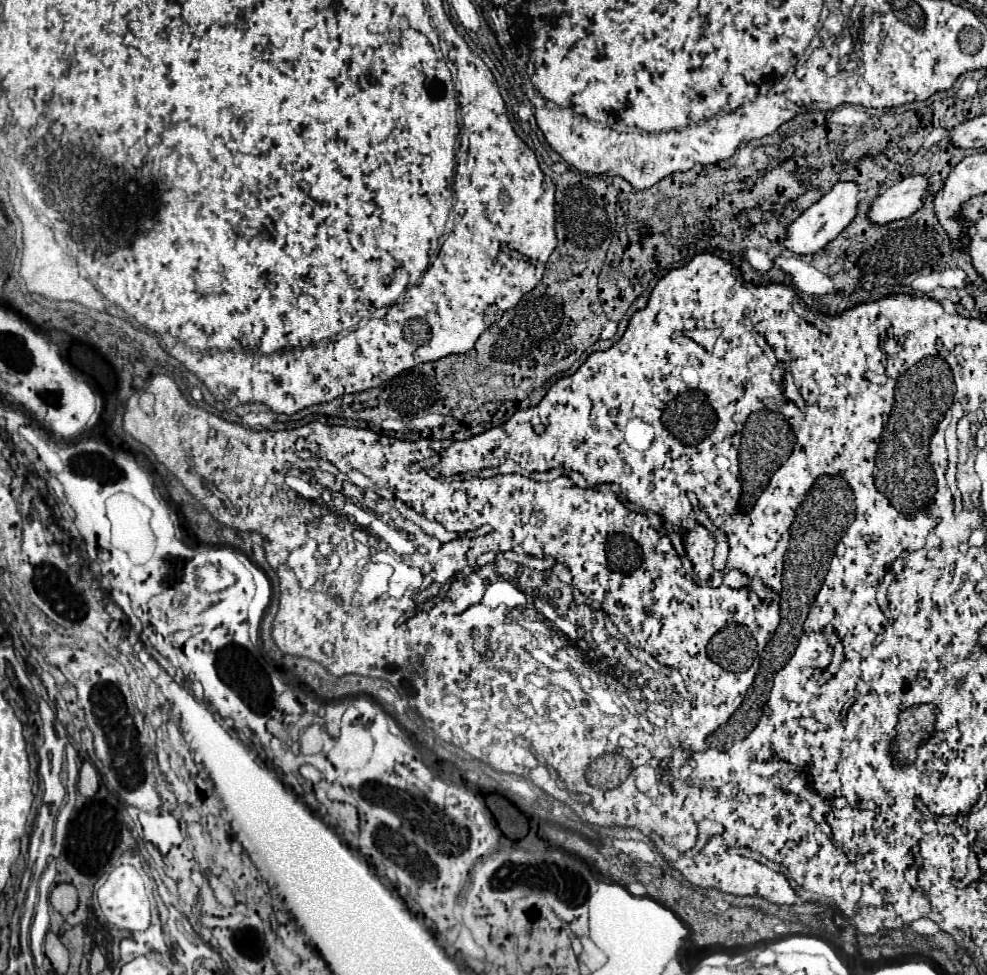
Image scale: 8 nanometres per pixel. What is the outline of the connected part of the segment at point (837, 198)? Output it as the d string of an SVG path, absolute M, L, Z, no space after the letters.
M835 183L833 189L821 197L815 205L811 205L809 209L805 209L789 227L785 233L785 241L783 245L797 253L797 255L813 255L817 251L821 251L831 239L835 239L835 235L839 235L843 231L843 227L847 227L847 223L851 223L851 219L855 217L857 211L857 193L859 187L855 187L855 183Z

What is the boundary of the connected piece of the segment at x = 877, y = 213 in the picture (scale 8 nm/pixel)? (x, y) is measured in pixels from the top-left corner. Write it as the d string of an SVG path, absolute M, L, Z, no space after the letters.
M925 175L905 177L903 181L889 187L883 195L879 195L871 203L867 217L875 225L887 225L887 223L893 223L899 219L907 219L923 205L921 197L925 193L927 193Z

